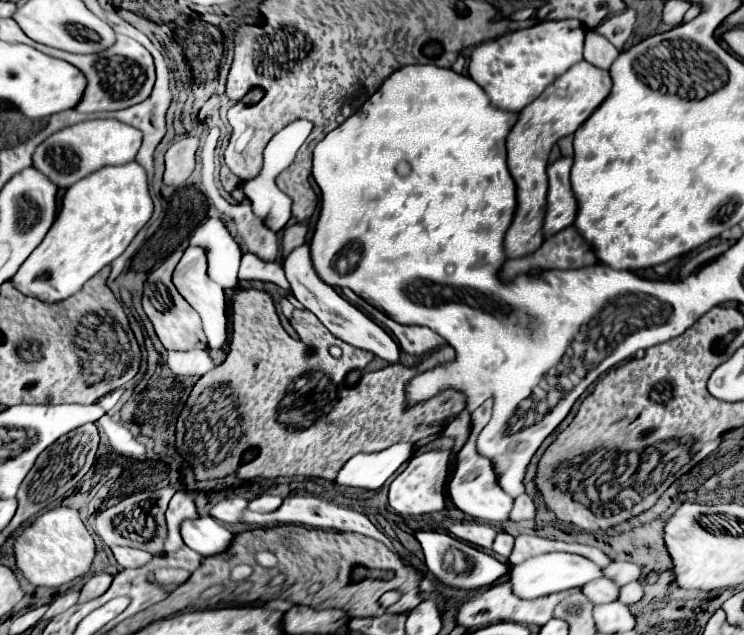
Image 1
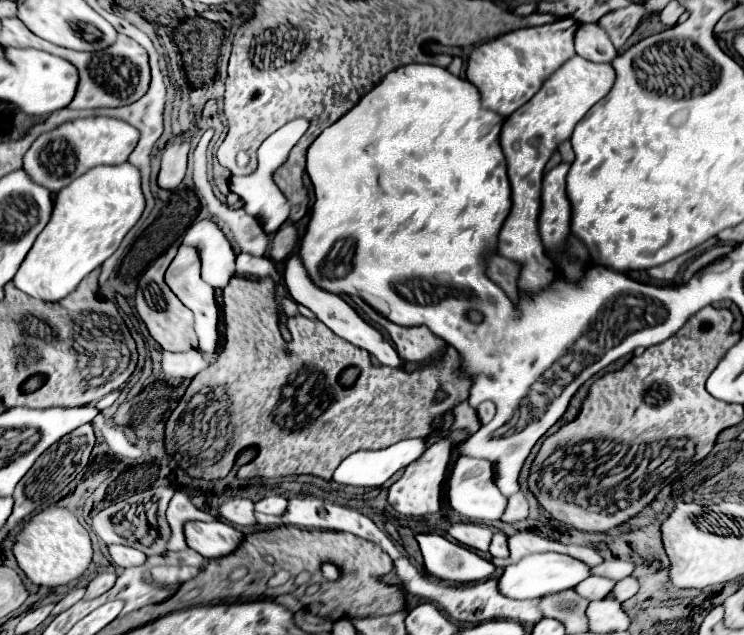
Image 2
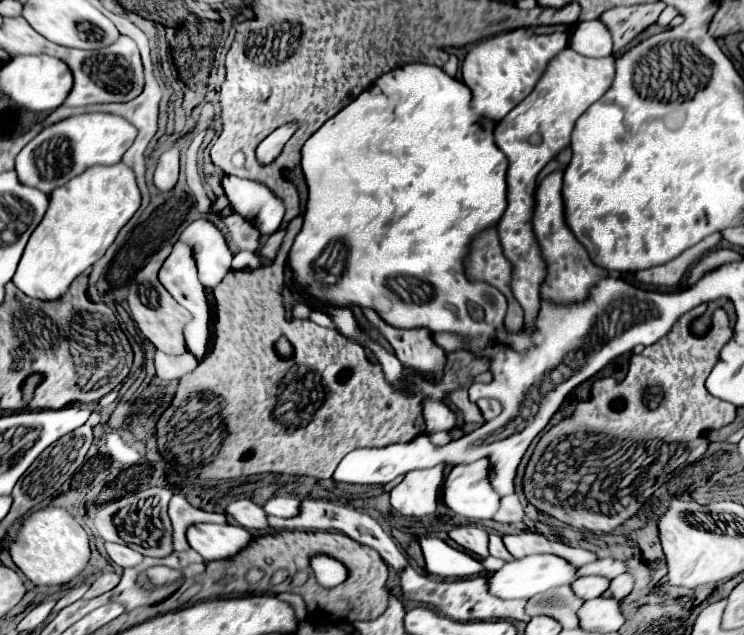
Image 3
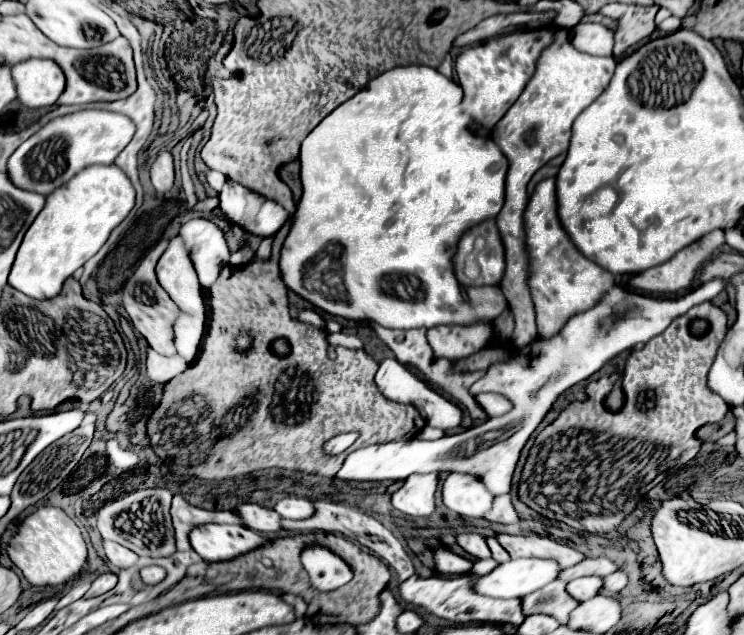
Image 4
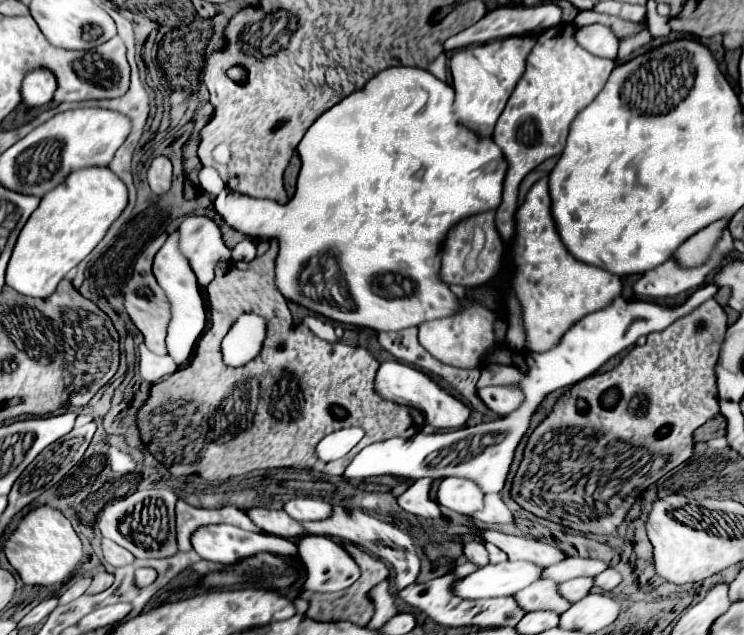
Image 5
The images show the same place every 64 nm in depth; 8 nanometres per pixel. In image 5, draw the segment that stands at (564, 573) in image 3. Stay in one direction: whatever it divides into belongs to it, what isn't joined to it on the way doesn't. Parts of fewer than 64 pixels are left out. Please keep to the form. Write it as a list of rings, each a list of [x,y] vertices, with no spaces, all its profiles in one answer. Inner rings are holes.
[[[526,560],[488,564],[478,572],[460,580],[454,592],[462,598],[496,598],[514,596],[526,586],[542,580],[544,568]]]

